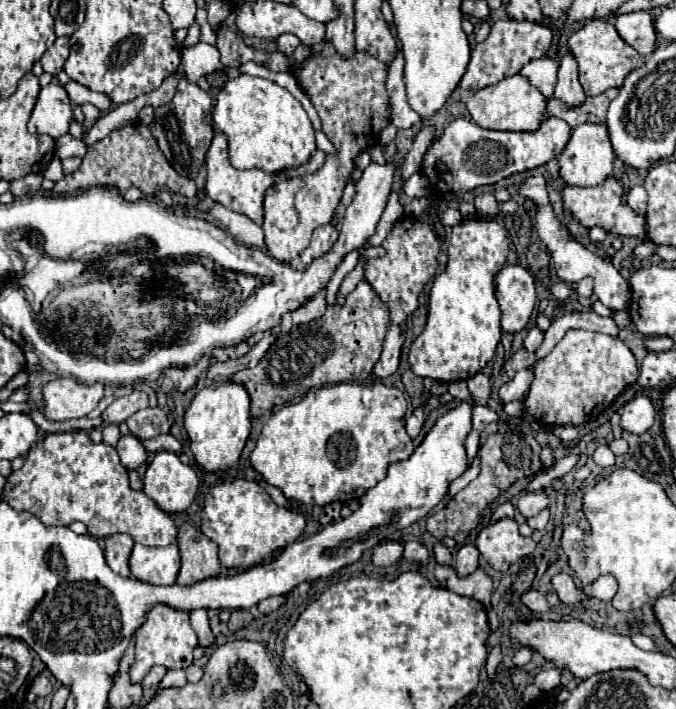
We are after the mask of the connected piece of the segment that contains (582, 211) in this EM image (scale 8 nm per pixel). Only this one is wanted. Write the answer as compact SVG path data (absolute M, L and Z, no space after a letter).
M612 176L606 178L606 182L602 182L598 186L592 186L592 188L566 186L562 200L564 200L564 210L568 210L586 228L602 226L602 228L606 228L608 232L612 232L616 236L648 240L646 218L642 214L634 212L628 204L622 202L622 184L620 184L620 180L614 180Z

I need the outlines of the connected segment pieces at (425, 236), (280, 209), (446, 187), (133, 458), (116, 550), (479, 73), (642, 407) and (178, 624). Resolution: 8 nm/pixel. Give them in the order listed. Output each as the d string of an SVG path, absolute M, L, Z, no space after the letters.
M408 216L402 222L394 224L394 228L390 230L390 234L382 242L382 246L386 248L386 256L370 260L366 266L366 274L364 274L368 284L382 298L382 302L388 304L390 320L392 320L392 326L390 326L386 340L384 340L382 356L374 364L374 376L378 376L378 378L392 376L398 370L400 350L402 350L402 342L404 342L402 324L404 324L406 316L418 308L418 294L422 292L426 282L436 274L436 268L438 268L436 256L440 252L440 242L438 242L436 234L432 232L432 228L424 222L418 222L418 220L408 218Z
M324 40L320 44L310 46L312 54L298 66L290 68L290 72L294 74L294 78L298 80L298 86L304 90L304 94L310 98L310 102L314 104L320 120L322 120L322 132L326 134L326 138L334 144L336 152L334 154L326 154L326 162L320 170L316 170L314 174L306 174L300 178L290 178L290 180L276 180L274 186L270 186L266 190L264 196L264 234L266 234L266 248L268 252L282 262L290 262L292 258L296 258L308 244L310 244L310 236L314 232L314 228L330 224L330 220L336 214L336 208L340 206L342 200L342 192L344 186L350 180L352 170L356 168L356 156L372 146L376 146L380 142L380 132L390 124L390 98L388 98L388 90L386 90L386 78L388 78L388 66L384 62L380 62L378 58L374 58L368 52L356 52L350 58L344 58L336 52L336 48Z
M546 118L542 128L534 134L522 132L496 132L478 126L472 120L454 120L440 138L436 138L422 158L420 172L428 178L430 188L442 194L446 202L464 196L478 186L492 186L516 172L540 168L554 160L570 140L570 126L560 118Z
M134 434L120 436L120 440L116 444L116 452L120 456L122 466L126 466L126 470L136 470L146 464L146 450Z
M114 534L104 540L104 556L108 566L114 572L122 574L124 578L128 578L131 574L128 570L128 556L132 552L132 546L134 542L128 534Z
M498 20L492 24L490 36L472 50L468 70L460 82L462 90L474 92L490 84L498 84L510 74L518 74L524 64L544 58L552 44L552 30L536 22L518 22L518 20Z
M636 396L630 400L620 414L622 430L630 434L644 434L654 424L654 406L646 396Z
M156 606L136 632L136 662L130 668L132 682L142 682L142 678L148 674L148 670L154 664L160 664L168 670L172 668L186 670L192 664L192 650L196 646L198 646L198 636L190 626L190 614L170 610L168 606Z

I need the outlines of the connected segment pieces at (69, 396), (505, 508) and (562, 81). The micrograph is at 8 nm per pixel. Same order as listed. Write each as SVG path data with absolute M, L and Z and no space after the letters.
M56 378L44 386L44 408L42 414L48 420L70 420L84 418L90 414L104 396L102 384L84 386L72 378Z
M504 502L504 504L500 504L500 506L494 510L494 514L492 514L492 518L490 518L490 524L498 522L498 520L502 520L502 518L514 518L514 506L512 506L510 502Z
M572 54L562 56L560 60L560 70L558 70L558 84L556 84L556 92L554 98L562 100L566 106L576 108L582 106L586 100L586 94L578 82L578 70L576 70L576 62L572 58Z

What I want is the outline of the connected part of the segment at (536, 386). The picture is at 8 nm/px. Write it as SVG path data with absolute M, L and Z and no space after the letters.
M568 330L534 370L526 410L540 424L584 424L604 412L638 378L636 358L620 338L590 330Z

